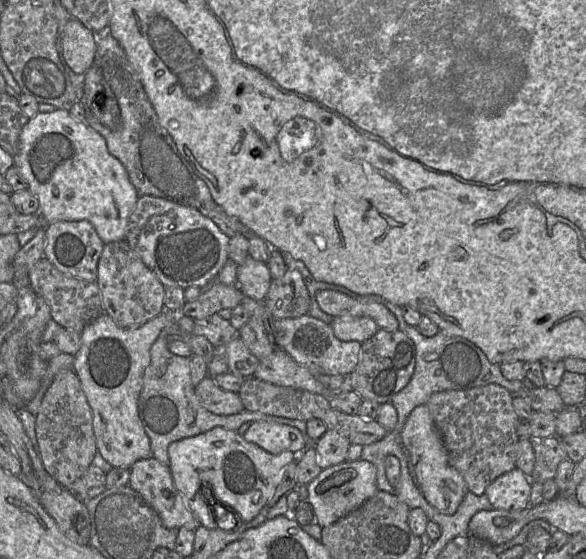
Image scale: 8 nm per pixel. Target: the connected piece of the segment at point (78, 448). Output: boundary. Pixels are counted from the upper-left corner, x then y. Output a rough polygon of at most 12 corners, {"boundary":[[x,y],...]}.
{"boundary":[[73,369],[50,383],[35,416],[39,456],[65,488],[98,450]]}

